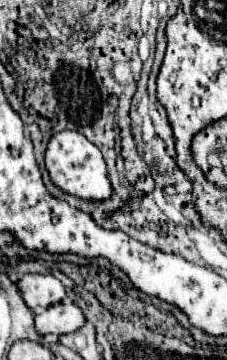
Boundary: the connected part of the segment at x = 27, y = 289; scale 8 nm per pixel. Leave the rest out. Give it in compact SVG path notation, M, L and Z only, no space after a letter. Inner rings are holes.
M23 275L17 281L17 289L21 291L23 301L33 311L47 309L49 305L59 303L65 297L65 287L53 275Z

